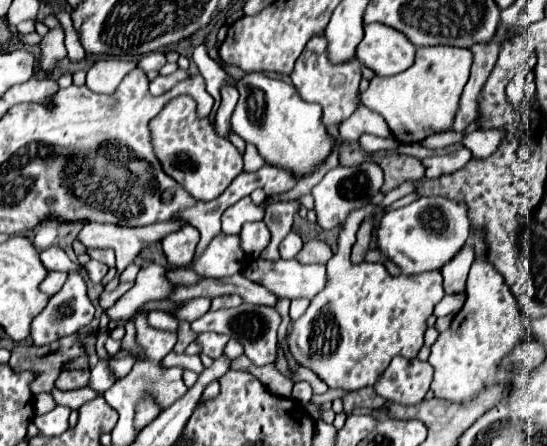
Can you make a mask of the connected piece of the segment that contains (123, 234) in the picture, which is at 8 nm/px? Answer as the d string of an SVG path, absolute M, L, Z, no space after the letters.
M90 222L86 224L86 230L80 230L78 240L86 248L114 248L116 250L116 268L122 272L128 264L134 262L134 258L140 254L140 250L152 242L162 240L168 232L174 228L180 228L182 222L162 222L162 224L150 224L150 226L116 226L116 224L100 224Z

